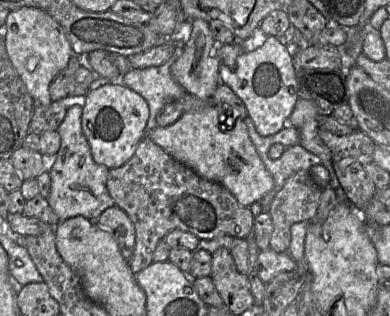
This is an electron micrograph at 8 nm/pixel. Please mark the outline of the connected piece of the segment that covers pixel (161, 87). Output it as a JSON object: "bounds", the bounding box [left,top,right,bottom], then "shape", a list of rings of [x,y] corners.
{"bounds":[122,47,188,134],"shape":[[[174,47],[171,57],[158,67],[131,69],[122,82],[125,86],[140,94],[148,103],[149,119],[146,134],[157,127],[156,116],[168,103],[177,102],[184,94],[188,94],[173,78],[171,67],[181,56],[183,47]]]}

